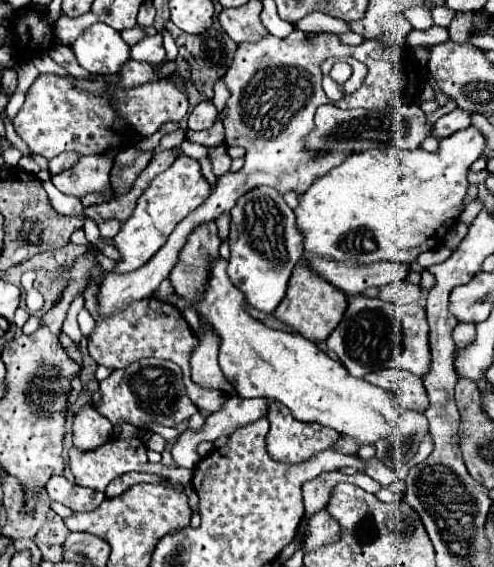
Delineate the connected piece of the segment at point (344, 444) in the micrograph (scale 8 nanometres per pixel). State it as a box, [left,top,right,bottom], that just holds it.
[331,435,359,455]

